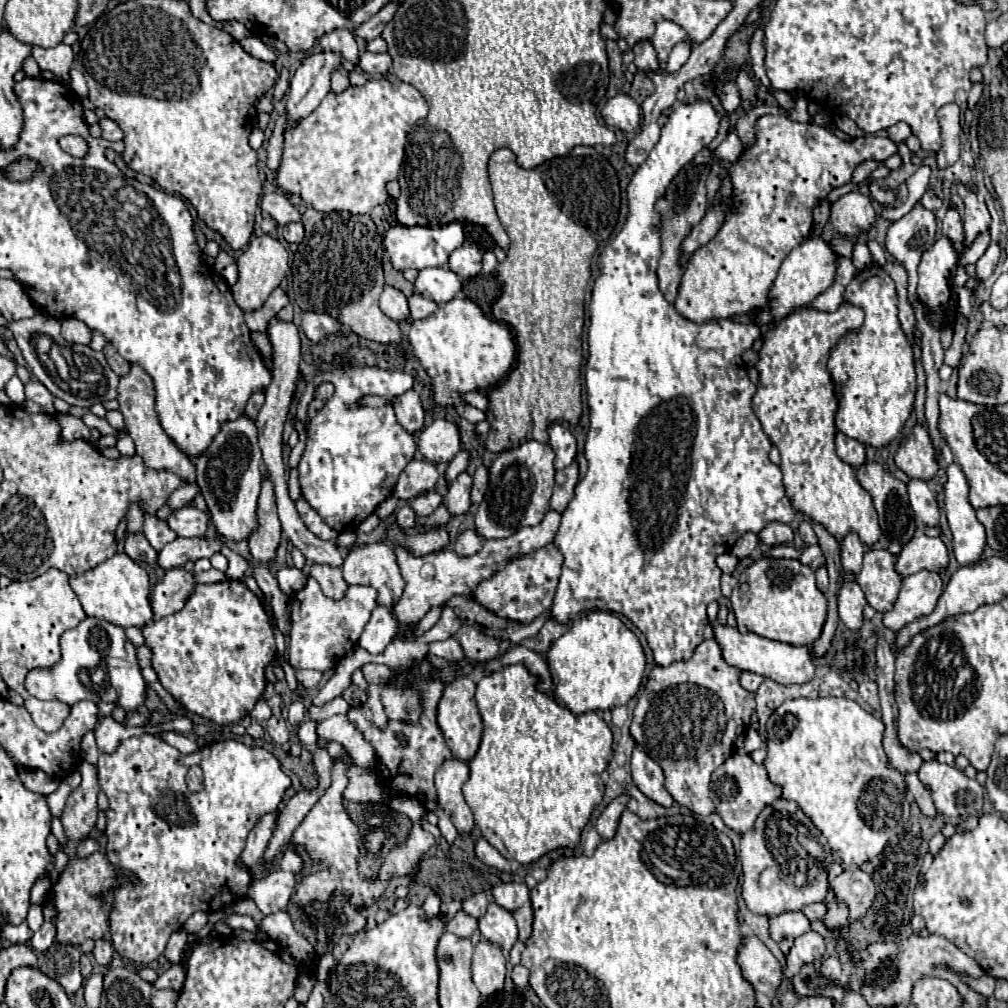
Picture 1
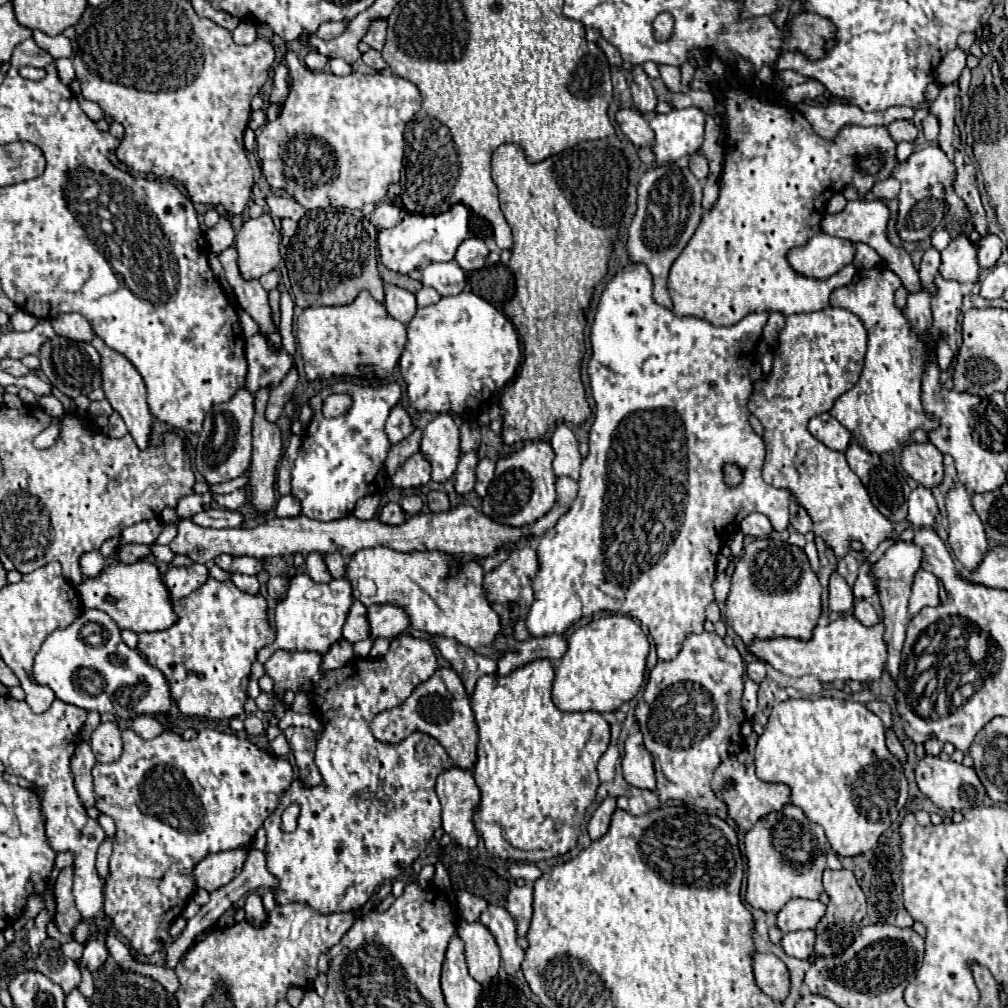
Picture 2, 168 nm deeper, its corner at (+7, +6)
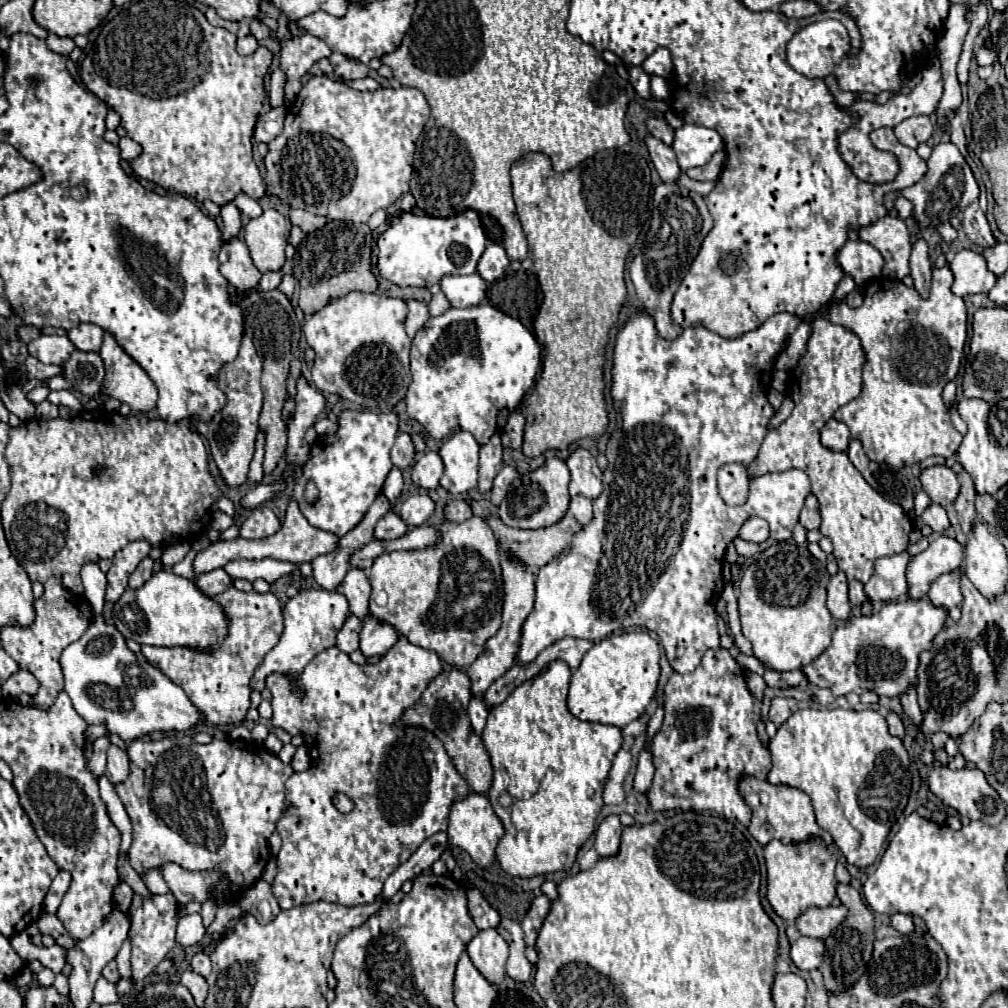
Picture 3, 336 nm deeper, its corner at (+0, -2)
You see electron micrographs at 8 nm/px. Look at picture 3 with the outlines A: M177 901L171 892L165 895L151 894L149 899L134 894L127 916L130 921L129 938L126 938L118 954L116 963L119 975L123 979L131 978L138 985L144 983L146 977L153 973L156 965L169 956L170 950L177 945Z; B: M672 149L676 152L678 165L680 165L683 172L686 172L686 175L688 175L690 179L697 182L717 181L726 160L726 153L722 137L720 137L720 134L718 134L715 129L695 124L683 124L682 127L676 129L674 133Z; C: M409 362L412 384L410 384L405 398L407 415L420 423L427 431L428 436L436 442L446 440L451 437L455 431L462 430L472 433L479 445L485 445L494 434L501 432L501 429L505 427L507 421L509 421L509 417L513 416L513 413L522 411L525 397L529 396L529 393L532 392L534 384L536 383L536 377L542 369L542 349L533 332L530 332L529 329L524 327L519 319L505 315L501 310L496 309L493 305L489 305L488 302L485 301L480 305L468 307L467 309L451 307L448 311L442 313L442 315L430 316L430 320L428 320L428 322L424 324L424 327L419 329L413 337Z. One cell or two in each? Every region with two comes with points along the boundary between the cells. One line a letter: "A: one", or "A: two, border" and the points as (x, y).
A: two, border (130, 937), (130, 957), (131, 977)
B: two, border (724, 150), (718, 150), (702, 166), (694, 166), (686, 171)
C: one

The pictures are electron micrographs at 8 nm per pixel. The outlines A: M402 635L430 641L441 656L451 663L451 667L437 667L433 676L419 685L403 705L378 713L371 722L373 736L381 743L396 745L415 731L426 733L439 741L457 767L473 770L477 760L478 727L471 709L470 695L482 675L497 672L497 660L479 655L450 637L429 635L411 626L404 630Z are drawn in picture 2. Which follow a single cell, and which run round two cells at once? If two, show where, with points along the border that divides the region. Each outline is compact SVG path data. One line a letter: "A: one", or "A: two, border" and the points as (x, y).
A: two, border (451, 666), (458, 674), (469, 696)

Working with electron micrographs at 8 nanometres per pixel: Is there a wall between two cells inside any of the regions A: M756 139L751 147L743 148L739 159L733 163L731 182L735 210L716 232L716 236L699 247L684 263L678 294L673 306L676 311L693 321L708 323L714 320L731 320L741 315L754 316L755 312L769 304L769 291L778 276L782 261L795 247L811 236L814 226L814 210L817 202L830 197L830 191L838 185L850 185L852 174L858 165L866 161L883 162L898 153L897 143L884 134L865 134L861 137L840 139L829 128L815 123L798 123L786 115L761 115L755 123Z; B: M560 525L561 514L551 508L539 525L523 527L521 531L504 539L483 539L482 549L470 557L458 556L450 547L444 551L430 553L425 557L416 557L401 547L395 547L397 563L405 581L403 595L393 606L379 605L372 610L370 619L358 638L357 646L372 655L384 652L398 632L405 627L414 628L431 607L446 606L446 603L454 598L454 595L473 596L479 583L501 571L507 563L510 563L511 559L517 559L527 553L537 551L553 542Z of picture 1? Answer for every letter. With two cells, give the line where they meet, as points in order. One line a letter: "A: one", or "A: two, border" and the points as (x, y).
A: one
B: two, border (391, 606), (391, 614), (401, 629)

